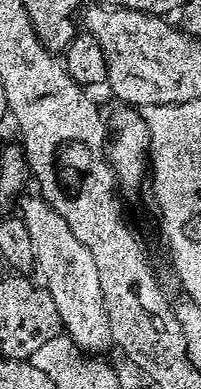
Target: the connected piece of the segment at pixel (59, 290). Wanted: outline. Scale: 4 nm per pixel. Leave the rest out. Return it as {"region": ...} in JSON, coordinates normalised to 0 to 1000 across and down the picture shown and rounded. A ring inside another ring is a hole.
{"region":[[[124,499],[95,514],[90,542],[119,566],[129,589],[149,604],[149,630],[169,630],[169,661],[179,663],[174,694],[199,697],[194,715],[214,735],[239,740],[249,763],[269,763],[269,784],[289,792],[303,843],[398,889],[423,907],[517,907],[532,892],[562,889],[547,856],[547,825],[527,815],[527,784],[507,774],[507,730],[488,722],[488,689],[468,684],[468,658],[448,640],[348,599],[348,578],[289,558],[289,548],[194,499]]]}

